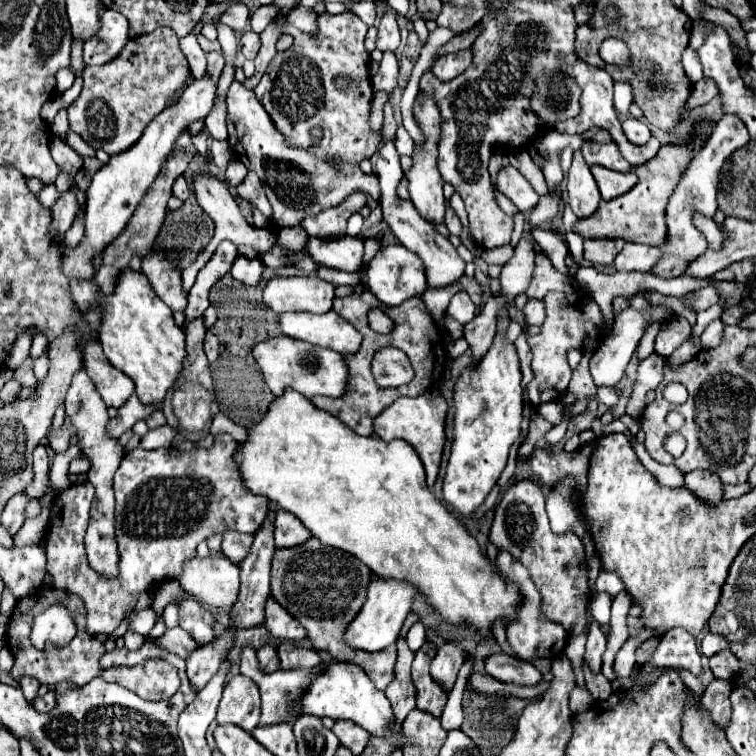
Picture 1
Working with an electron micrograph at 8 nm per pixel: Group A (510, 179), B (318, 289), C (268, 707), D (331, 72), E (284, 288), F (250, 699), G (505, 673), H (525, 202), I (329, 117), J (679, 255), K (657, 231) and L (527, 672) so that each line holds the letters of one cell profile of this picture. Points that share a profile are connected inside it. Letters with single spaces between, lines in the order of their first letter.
A H
B E
C
D I
F
G L
J
K

